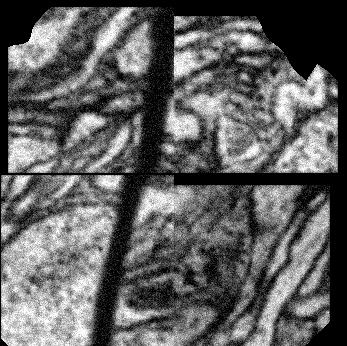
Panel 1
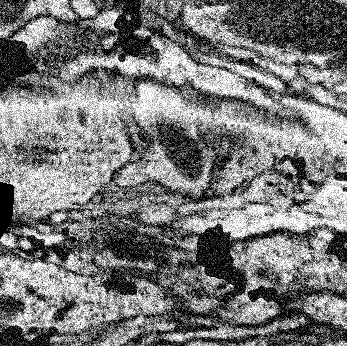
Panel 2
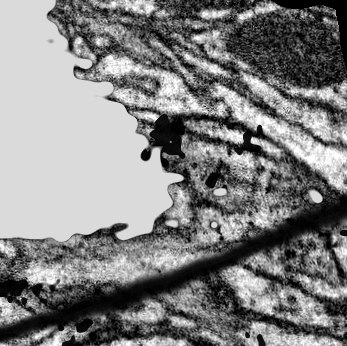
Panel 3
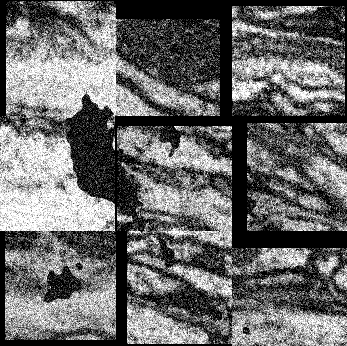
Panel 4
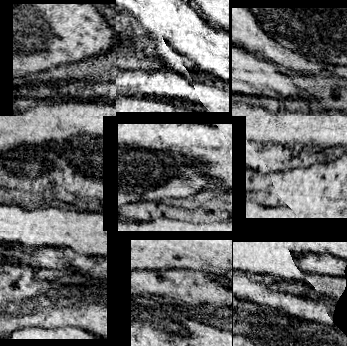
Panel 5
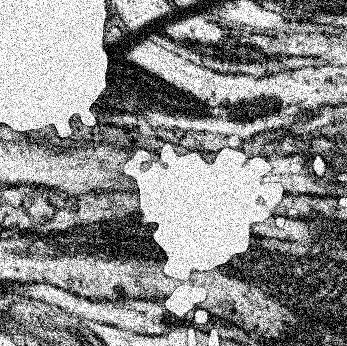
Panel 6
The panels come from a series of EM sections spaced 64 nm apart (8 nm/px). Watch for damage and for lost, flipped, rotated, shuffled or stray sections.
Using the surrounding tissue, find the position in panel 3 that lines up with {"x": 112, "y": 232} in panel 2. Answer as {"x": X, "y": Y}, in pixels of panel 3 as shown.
{"x": 82, "y": 281}

